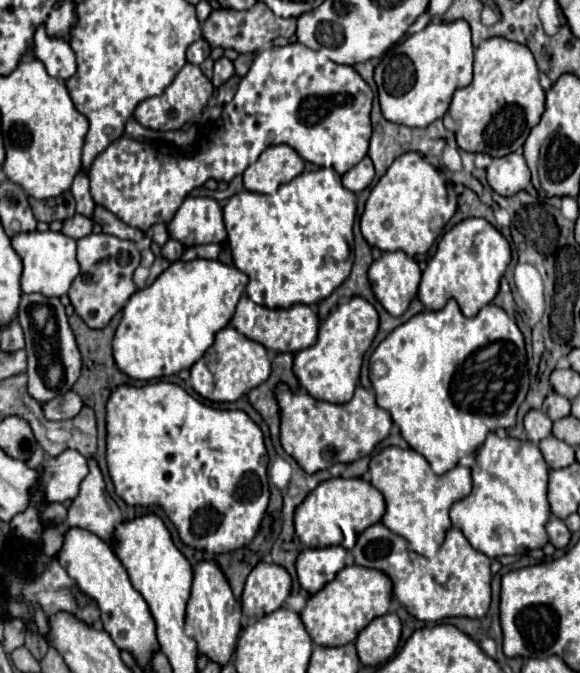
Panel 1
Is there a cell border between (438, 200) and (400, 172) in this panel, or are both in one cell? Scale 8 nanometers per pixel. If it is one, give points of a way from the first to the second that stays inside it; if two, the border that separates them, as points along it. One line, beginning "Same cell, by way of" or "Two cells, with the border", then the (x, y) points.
Same cell, by way of (440, 201), (435, 206), (427, 193)

